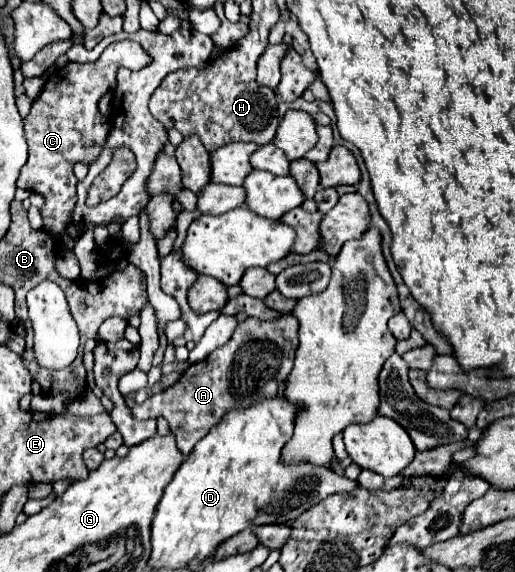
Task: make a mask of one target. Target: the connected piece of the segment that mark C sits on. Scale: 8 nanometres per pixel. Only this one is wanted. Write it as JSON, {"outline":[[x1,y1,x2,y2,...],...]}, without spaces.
{"outline":[[122,40,106,48,100,60,92,64,74,64,68,62,64,68,58,68,46,80,40,96,34,100,30,114,24,118,26,140,28,140,28,162,20,170,18,186,30,192,38,192,46,198,42,208,44,230,60,236,62,230,70,224,70,210,76,204,76,176,72,172,76,162,98,160,102,146,106,144,108,132,112,128,110,120,100,114,98,102,104,94,114,92,118,68,126,66,130,70,140,70,150,62,138,42]]}

